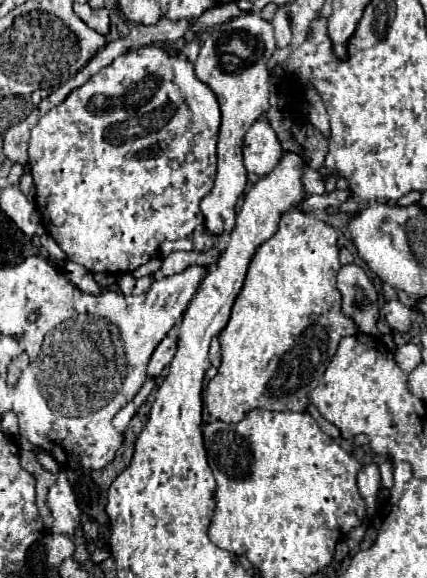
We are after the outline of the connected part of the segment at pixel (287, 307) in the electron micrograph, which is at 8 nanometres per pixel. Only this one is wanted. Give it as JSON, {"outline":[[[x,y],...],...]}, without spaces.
{"outline":[[[290,209],[282,215],[278,233],[256,249],[244,287],[232,307],[230,321],[218,335],[222,365],[203,392],[203,401],[212,417],[238,423],[256,407],[270,411],[306,411],[310,405],[308,395],[318,385],[318,377],[326,371],[340,339],[358,333],[354,319],[342,313],[342,299],[336,289],[336,275],[342,267],[336,241],[338,233],[332,225],[300,209]]]}

